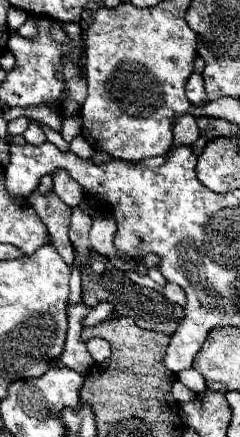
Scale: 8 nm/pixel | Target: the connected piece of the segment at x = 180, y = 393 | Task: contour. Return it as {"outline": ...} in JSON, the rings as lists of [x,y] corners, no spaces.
{"outline":[[[176,380],[174,384],[172,384],[172,388],[170,388],[170,394],[178,400],[178,402],[190,402],[196,394],[190,390],[190,388],[186,388],[180,380]]]}

